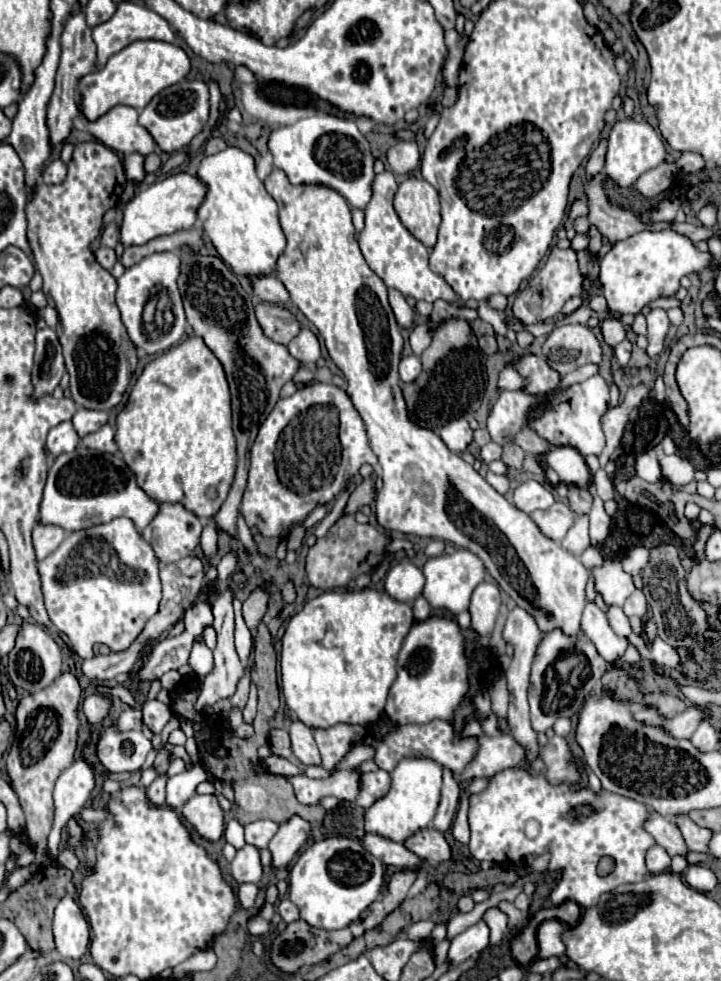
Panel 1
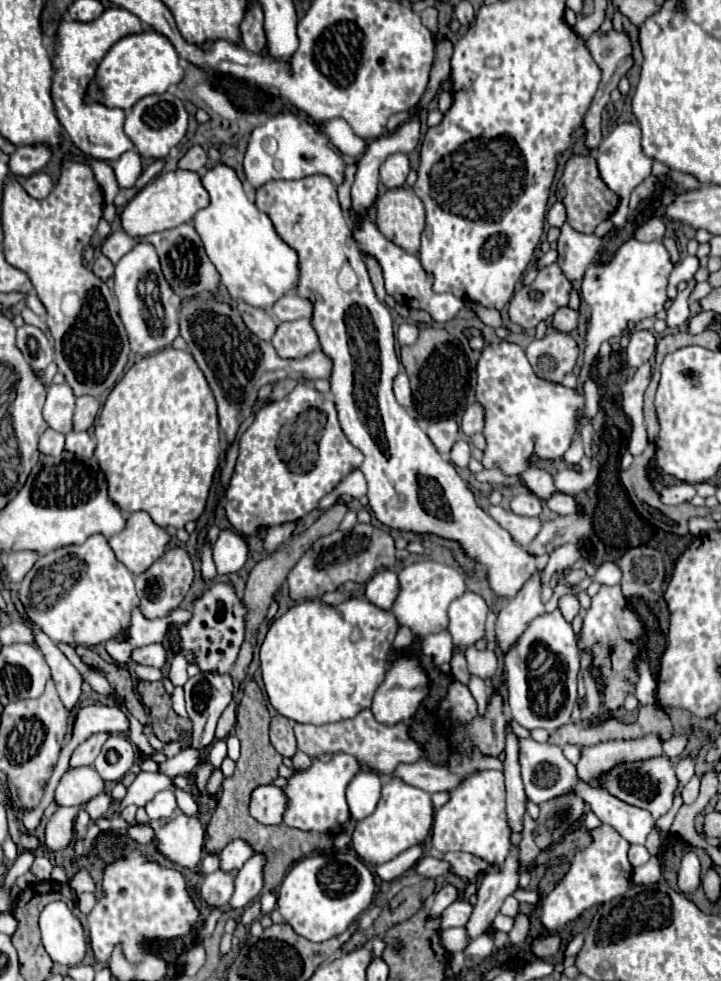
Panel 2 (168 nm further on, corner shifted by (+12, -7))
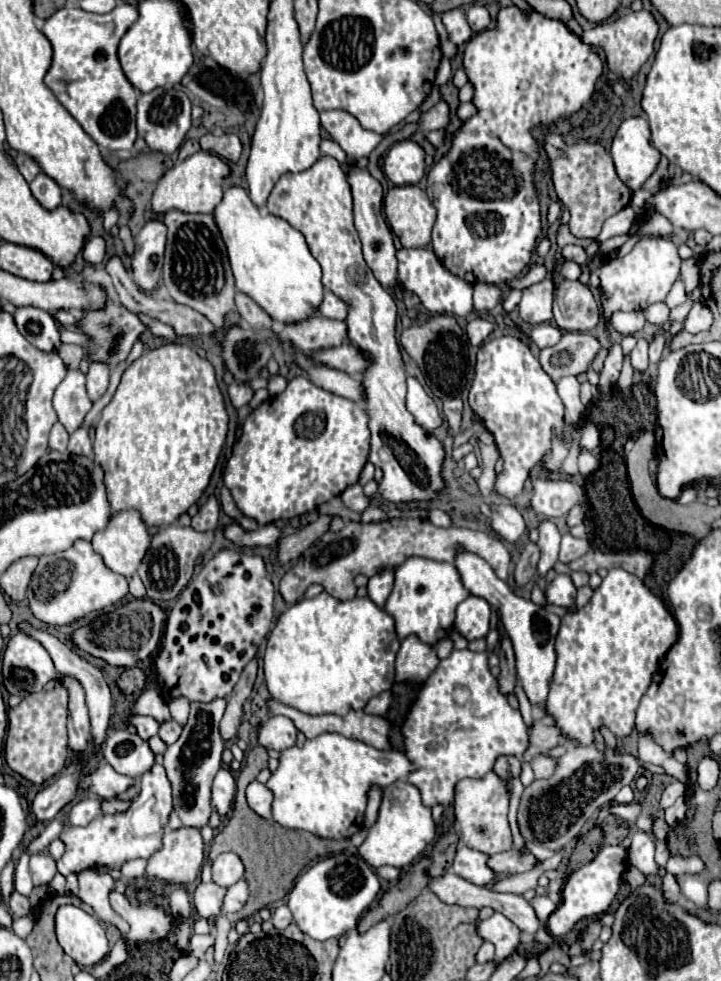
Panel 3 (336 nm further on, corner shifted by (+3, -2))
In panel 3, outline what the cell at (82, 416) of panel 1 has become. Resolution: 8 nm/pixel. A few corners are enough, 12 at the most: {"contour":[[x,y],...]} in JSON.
{"contour":[[91,361],[87,393],[97,401],[109,385],[109,363]]}

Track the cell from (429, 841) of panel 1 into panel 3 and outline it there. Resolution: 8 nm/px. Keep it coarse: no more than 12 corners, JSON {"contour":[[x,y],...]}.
{"contour":[[529,851],[491,855],[487,865],[499,875],[529,871],[539,861]]}

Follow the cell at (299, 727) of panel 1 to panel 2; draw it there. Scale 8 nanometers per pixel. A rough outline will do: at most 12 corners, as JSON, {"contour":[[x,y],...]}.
{"contour":[[274,716],[270,742],[278,754],[292,758],[298,750],[294,720]]}

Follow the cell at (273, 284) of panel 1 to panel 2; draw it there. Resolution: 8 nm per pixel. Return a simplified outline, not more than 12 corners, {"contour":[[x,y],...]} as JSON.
{"contour":[[294,290],[286,292],[270,312],[280,320],[310,318],[312,306]]}

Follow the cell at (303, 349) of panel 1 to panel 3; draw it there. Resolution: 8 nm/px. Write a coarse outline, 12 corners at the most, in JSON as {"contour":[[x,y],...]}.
{"contour":[[315,317],[277,335],[303,351],[347,341],[347,323]]}

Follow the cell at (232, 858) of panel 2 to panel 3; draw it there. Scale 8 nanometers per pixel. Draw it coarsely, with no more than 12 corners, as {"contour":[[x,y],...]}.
{"contour":[[235,853],[211,861],[213,883],[231,887],[243,877],[243,863]]}

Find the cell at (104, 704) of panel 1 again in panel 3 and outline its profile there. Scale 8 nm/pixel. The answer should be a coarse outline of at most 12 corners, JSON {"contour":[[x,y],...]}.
{"contour":[[129,717],[141,739],[157,735],[159,723],[153,717]]}

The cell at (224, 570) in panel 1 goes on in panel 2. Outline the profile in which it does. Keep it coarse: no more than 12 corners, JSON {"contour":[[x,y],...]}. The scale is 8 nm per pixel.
{"contour":[[222,530],[214,544],[218,574],[238,572],[248,558],[244,538]]}

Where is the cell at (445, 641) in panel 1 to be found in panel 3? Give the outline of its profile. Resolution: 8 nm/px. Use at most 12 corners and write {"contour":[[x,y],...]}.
{"contour":[[385,691],[363,707],[365,713],[385,715],[393,697]]}

